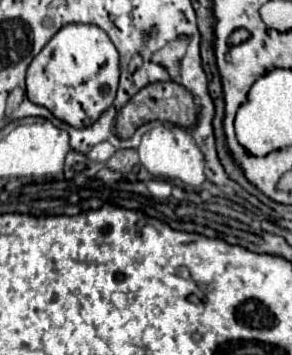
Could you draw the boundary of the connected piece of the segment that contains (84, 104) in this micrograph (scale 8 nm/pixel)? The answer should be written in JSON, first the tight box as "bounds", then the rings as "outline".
{"bounds":[26,25,118,129],"outline":[[[66,25],[34,57],[26,75],[26,95],[50,109],[64,123],[82,129],[92,125],[112,103],[118,89],[118,51],[96,25]]]}

